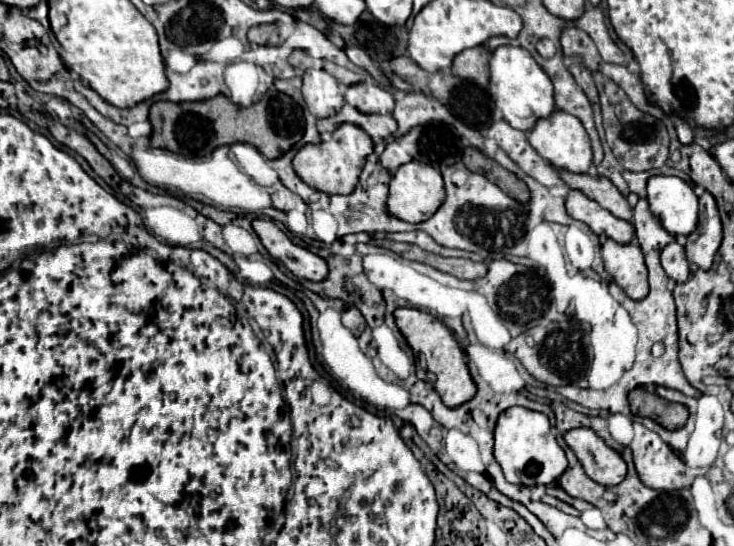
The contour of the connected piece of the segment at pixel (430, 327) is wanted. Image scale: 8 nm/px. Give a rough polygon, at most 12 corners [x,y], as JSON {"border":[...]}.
{"border":[[420,309],[394,319],[416,357],[416,377],[442,403],[472,399],[464,351],[440,319]]}

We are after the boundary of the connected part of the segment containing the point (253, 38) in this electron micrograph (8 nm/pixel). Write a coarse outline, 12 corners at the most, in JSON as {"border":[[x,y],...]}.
{"border":[[258,25],[248,31],[256,45],[278,45],[276,25]]}

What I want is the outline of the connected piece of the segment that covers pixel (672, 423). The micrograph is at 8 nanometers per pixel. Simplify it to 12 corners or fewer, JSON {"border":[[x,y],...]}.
{"border":[[638,387],[628,395],[638,417],[666,429],[680,429],[688,409]]}

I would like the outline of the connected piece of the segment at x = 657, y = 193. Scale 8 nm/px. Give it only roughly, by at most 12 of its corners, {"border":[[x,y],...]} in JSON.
{"border":[[680,177],[648,179],[648,203],[672,235],[690,235],[698,197]]}

